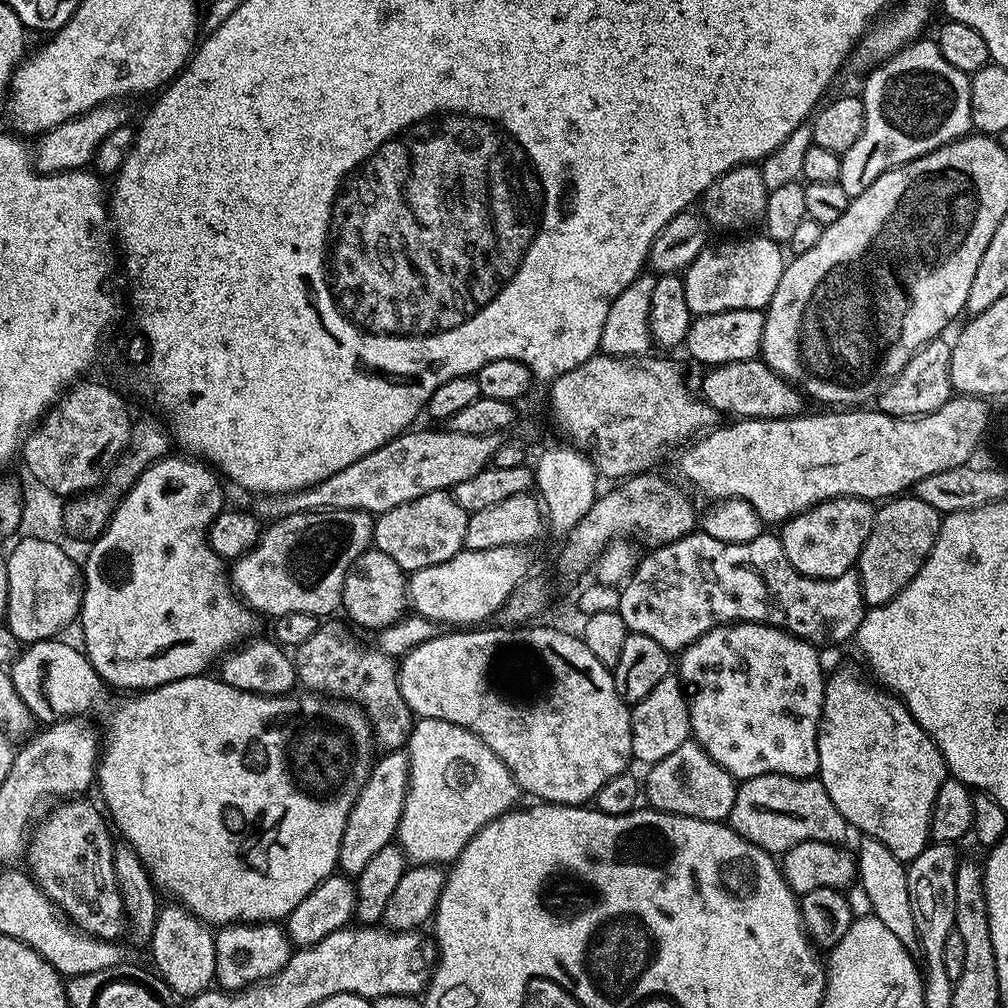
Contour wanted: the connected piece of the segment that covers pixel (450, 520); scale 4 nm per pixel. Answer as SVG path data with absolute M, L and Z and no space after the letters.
M451 491L422 494L422 498L379 513L372 525L372 542L375 551L394 558L405 574L411 574L426 566L438 566L438 562L446 562L446 558L454 558L464 551L469 515L454 502Z

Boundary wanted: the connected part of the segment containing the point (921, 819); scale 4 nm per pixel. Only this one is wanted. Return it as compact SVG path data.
M840 668L824 681L824 701L818 726L818 779L838 806L838 814L853 829L870 838L878 838L894 858L911 862L930 843L930 822L938 790L949 775L938 746L918 726L899 695L885 690L871 679L863 680L856 672Z

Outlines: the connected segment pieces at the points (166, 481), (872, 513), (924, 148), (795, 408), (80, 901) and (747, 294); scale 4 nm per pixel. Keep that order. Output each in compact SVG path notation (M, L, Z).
M169 454L163 456L158 462L149 466L137 480L130 485L128 491L120 497L116 508L112 512L112 521L104 527L104 533L91 541L88 552L88 561L83 561L82 575L84 578L84 601L80 603L80 615L78 624L84 627L83 651L88 660L94 666L105 685L116 688L128 688L124 690L147 690L157 688L163 684L169 684L182 678L191 676L203 676L208 668L217 663L225 654L232 651L241 642L249 639L256 628L257 613L253 612L247 604L238 599L233 591L229 569L226 561L214 551L208 544L208 528L218 518L218 514L225 511L224 488L221 477L211 464L199 459L189 458L187 455Z
M839 496L807 508L784 521L778 535L782 546L786 550L786 558L790 558L790 566L798 570L803 576L818 578L819 580L833 580L838 574L846 574L857 567L860 551L872 529L876 517L876 508L873 501L859 500L853 496Z
M928 39L907 44L863 77L866 126L862 126L862 138L840 157L840 185L849 198L862 194L886 170L930 154L935 148L960 140L973 131L969 73L950 66L942 58L939 43Z
M761 359L719 364L705 374L699 393L717 413L730 414L739 419L777 420L780 417L799 415L803 395L784 377L770 370Z
M68 798L57 804L44 821L39 821L40 829L38 824L27 841L30 875L81 932L99 940L116 940L119 932L125 931L126 917L114 878L114 839L108 833L109 821L99 807L87 804L84 798Z
M759 235L724 238L721 244L709 243L701 247L698 258L694 258L694 262L682 273L686 306L693 317L726 310L767 309L770 298L774 298L774 290L778 290L778 282L782 282L786 252L768 235Z

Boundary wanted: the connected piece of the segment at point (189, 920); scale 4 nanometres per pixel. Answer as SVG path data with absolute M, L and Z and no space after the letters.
M169 903L169 908L161 907L156 913L156 925L152 931L150 947L155 971L168 984L169 993L191 998L199 992L209 991L216 979L216 937L213 929L199 920L179 903Z

